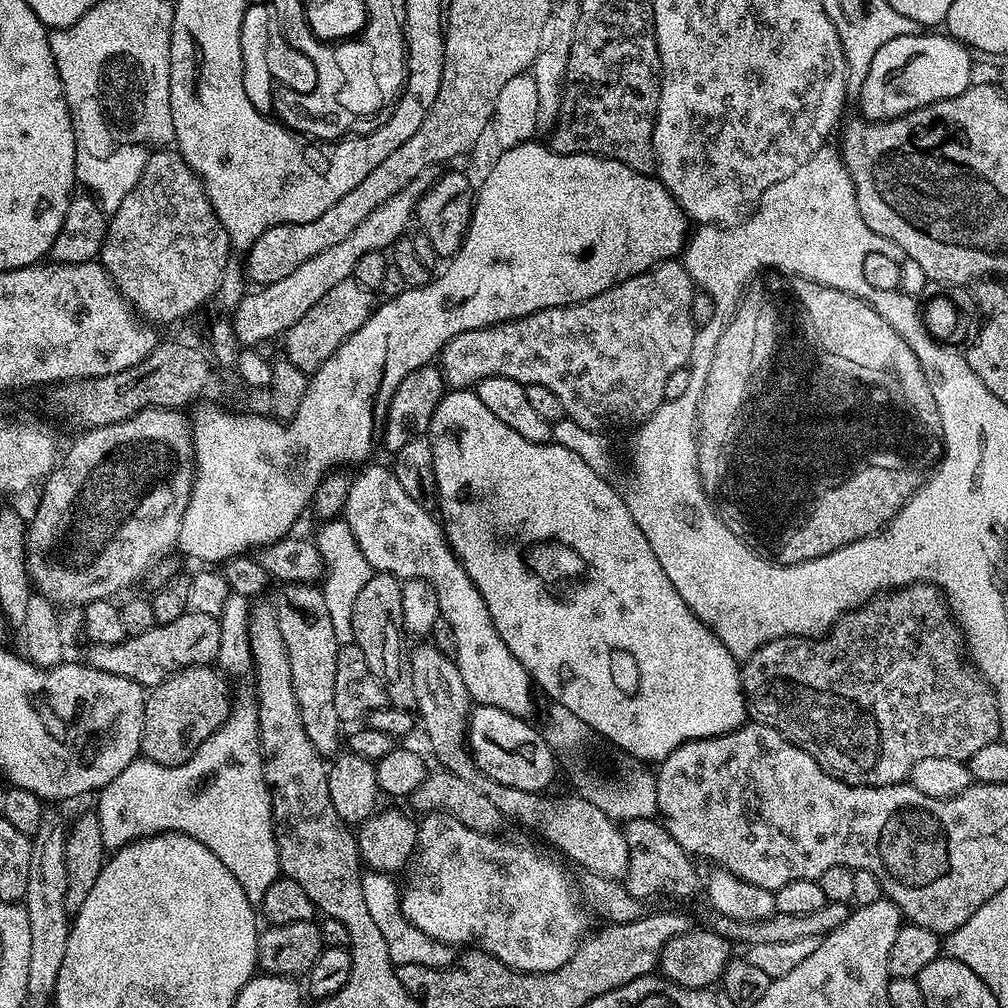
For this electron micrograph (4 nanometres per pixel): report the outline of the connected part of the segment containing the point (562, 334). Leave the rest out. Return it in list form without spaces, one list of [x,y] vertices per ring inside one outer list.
[[[679,259],[663,260],[662,263],[654,265],[650,270],[646,270],[637,276],[626,278],[622,282],[618,282],[614,287],[606,289],[602,294],[598,294],[589,300],[584,300],[580,304],[567,304],[561,308],[547,308],[541,312],[523,316],[521,320],[508,320],[504,324],[495,324],[489,328],[466,330],[462,334],[450,338],[450,342],[446,342],[446,346],[438,357],[438,367],[440,373],[444,375],[445,385],[452,390],[475,389],[476,384],[482,382],[488,376],[510,378],[514,382],[525,386],[529,384],[546,386],[546,390],[554,390],[555,396],[558,397],[558,402],[562,402],[565,417],[578,422],[578,426],[585,427],[586,430],[592,432],[604,434],[607,433],[607,428],[628,428],[631,424],[639,426],[645,420],[649,420],[659,410],[661,404],[664,403],[666,381],[670,378],[670,374],[674,374],[674,370],[685,367],[688,363],[690,350],[694,346],[694,334],[698,327],[692,317],[692,303],[697,291],[698,289],[693,284],[690,274],[684,269],[683,263]]]

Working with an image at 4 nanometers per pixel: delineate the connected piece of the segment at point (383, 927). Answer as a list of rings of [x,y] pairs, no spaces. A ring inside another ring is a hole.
[[[373,870],[361,875],[362,898],[365,899],[366,910],[377,923],[386,944],[389,947],[391,960],[394,964],[430,966],[432,969],[448,968],[455,963],[456,954],[449,945],[438,943],[414,925],[400,912],[400,893],[396,881],[389,873]]]

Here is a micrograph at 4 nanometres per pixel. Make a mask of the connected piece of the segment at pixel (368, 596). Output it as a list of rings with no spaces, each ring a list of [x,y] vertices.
[[[384,572],[375,573],[366,582],[366,586],[362,586],[362,591],[358,593],[358,599],[354,602],[352,643],[362,650],[362,654],[366,654],[366,666],[370,666],[372,673],[384,685],[388,704],[393,708],[412,710],[416,707],[416,699],[414,698],[412,673],[406,667],[405,637],[402,635],[400,623],[402,618],[402,590],[400,586],[401,581]]]

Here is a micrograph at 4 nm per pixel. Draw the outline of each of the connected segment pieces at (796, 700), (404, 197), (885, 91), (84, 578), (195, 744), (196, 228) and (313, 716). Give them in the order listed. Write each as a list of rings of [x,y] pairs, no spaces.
[[[909,584],[903,591],[888,590],[877,594],[859,608],[844,613],[827,632],[815,638],[788,636],[766,642],[743,661],[742,679],[748,716],[755,723],[778,730],[791,744],[806,746],[806,750],[810,750],[810,758],[814,758],[814,762],[818,762],[822,770],[854,786],[877,788],[887,784],[902,784],[911,777],[914,762],[922,762],[922,758],[954,758],[966,762],[975,752],[982,750],[982,746],[1000,740],[1000,707],[996,701],[996,692],[972,663],[965,648],[964,634],[960,631],[947,600],[944,599],[944,593],[935,584]]]
[[[427,179],[413,180],[408,187],[382,202],[382,206],[371,212],[354,231],[346,234],[342,242],[322,250],[322,254],[314,254],[314,258],[302,262],[298,270],[286,274],[286,278],[278,278],[278,282],[263,285],[253,296],[244,294],[230,316],[233,332],[239,343],[252,346],[263,339],[275,341],[283,337],[288,328],[294,326],[294,322],[298,322],[298,318],[302,318],[302,314],[306,314],[306,310],[310,310],[310,306],[314,306],[314,302],[318,302],[322,294],[326,294],[326,290],[351,277],[354,266],[358,258],[362,258],[362,254],[391,249],[403,237],[400,235],[407,230],[408,223],[413,223],[416,201],[423,196],[428,185]]]
[[[935,31],[894,38],[894,42],[886,42],[886,46],[874,54],[874,62],[870,62],[870,70],[866,73],[866,82],[862,82],[858,89],[859,115],[863,119],[873,122],[893,120],[927,104],[954,98],[973,83],[974,56],[968,45],[953,36],[935,36],[932,32]]]
[[[147,408],[122,422],[114,422],[110,426],[89,428],[81,431],[80,436],[68,448],[68,453],[63,453],[62,459],[56,467],[48,473],[43,481],[44,493],[40,496],[40,505],[36,508],[32,520],[27,525],[28,533],[28,578],[34,585],[39,595],[46,597],[50,603],[57,606],[63,604],[77,604],[83,606],[95,600],[116,598],[119,592],[124,592],[135,580],[147,577],[154,565],[171,548],[177,547],[182,530],[182,518],[186,514],[188,495],[192,492],[192,478],[196,471],[194,450],[192,449],[192,425],[189,417],[183,411],[174,408]]]
[[[199,664],[178,670],[161,684],[155,684],[144,697],[140,756],[164,768],[186,763],[232,713],[234,697],[227,682],[225,673]]]
[[[157,150],[146,162],[146,170],[142,170],[138,186],[134,186],[134,190],[130,190],[130,194],[122,198],[122,206],[111,213],[108,233],[98,260],[133,309],[145,321],[161,326],[160,324],[172,324],[175,320],[190,315],[195,308],[202,307],[208,299],[212,300],[217,295],[223,270],[230,264],[228,252],[230,253],[228,235],[222,222],[218,222],[218,214],[208,201],[199,176],[180,157],[179,151]]]
[[[285,583],[280,589],[281,592],[274,596],[278,630],[282,630],[282,642],[286,642],[290,682],[294,684],[294,698],[298,700],[302,726],[306,726],[306,738],[314,742],[321,754],[335,753],[342,744],[342,721],[338,709],[334,707],[334,670],[338,670],[340,644],[330,623],[330,613],[326,610],[326,598],[323,591],[311,583]]]

